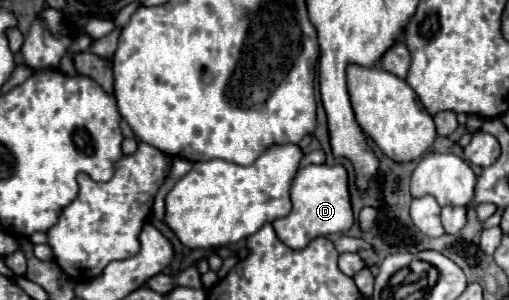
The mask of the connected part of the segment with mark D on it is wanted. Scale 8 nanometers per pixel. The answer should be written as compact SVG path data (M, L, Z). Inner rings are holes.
M306 166L302 168L290 186L292 210L288 216L276 218L272 222L278 238L292 250L302 250L306 244L318 236L328 236L336 232L346 232L354 224L350 196L348 196L348 174L344 166Z

